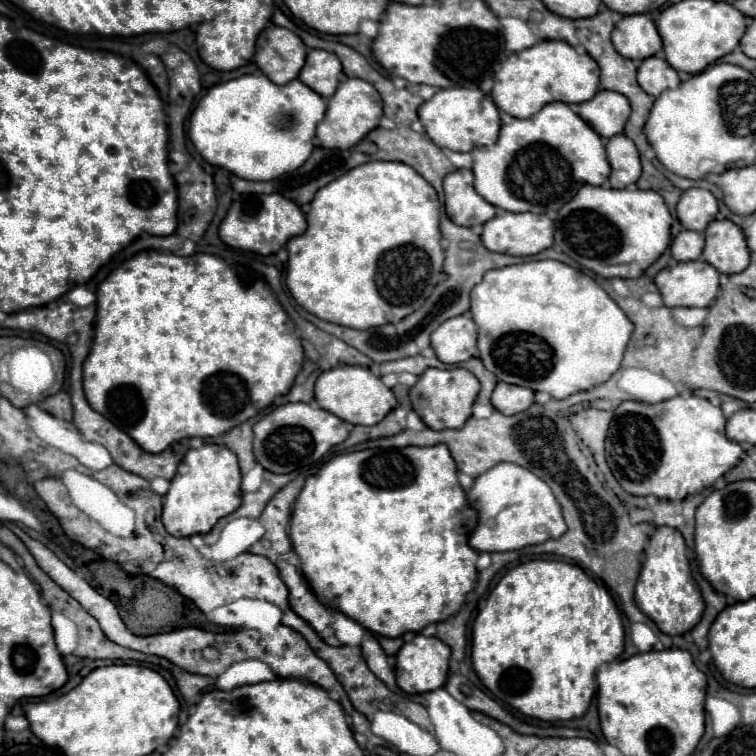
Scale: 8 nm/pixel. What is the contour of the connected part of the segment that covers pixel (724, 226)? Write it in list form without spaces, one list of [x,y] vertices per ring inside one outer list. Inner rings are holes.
[[[712,221],[706,231],[706,247],[704,261],[714,265],[720,273],[740,273],[750,263],[750,249],[746,245],[746,237],[738,225],[732,221]]]

